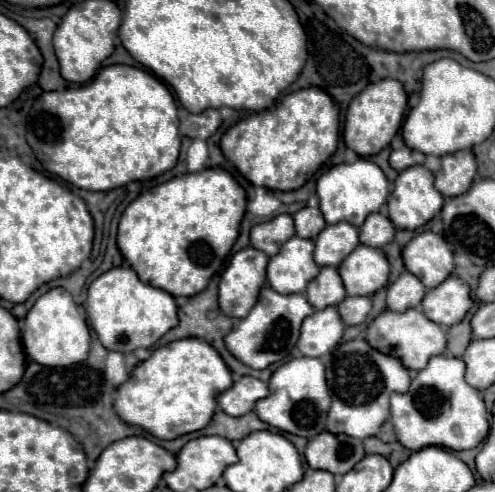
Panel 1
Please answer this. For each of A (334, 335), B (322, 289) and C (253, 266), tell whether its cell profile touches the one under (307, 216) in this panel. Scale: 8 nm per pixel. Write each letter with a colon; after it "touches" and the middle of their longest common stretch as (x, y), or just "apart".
A: apart
B: apart
C: apart

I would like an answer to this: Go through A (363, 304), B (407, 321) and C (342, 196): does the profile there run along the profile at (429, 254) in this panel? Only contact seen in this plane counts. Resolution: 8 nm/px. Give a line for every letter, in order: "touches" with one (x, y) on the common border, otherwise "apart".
A: apart
B: apart
C: apart

